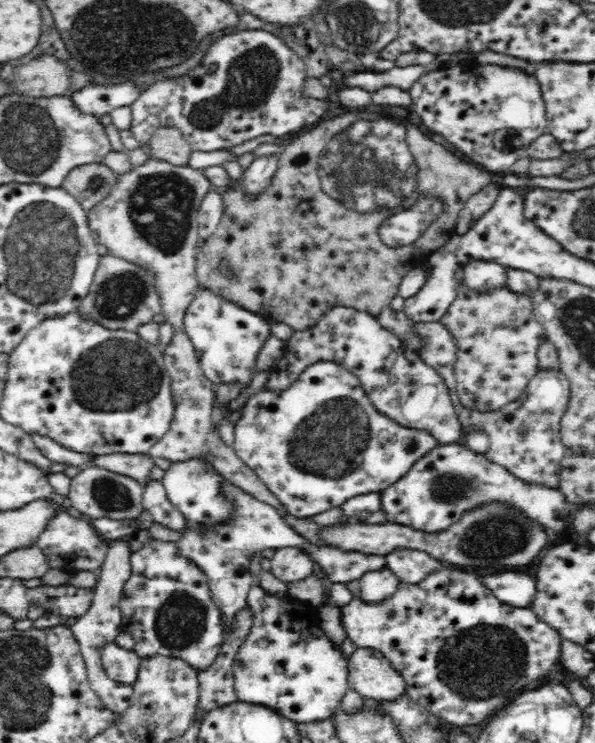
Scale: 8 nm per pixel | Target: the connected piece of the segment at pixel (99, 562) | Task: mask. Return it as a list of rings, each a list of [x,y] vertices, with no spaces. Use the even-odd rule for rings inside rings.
[[[59,508],[58,512],[47,522],[36,544],[47,557],[49,569],[58,568],[68,575],[74,576],[81,570],[98,572],[104,564],[109,548],[91,524],[80,518],[75,518]]]

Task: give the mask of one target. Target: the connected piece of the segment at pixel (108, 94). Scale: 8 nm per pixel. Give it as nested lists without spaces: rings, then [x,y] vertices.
[[[124,82],[116,86],[90,84],[71,94],[70,98],[80,112],[100,118],[115,108],[131,105],[140,94],[132,82]]]

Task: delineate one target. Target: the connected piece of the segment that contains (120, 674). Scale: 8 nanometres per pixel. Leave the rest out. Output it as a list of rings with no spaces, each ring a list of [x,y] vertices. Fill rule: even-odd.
[[[110,642],[100,650],[100,660],[107,676],[117,683],[133,686],[139,678],[142,662],[134,650],[126,650],[117,643]]]

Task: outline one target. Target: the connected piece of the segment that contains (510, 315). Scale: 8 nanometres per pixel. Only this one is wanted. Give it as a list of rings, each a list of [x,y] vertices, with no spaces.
[[[465,285],[458,290],[456,300],[438,321],[448,327],[456,340],[456,346],[459,347],[454,365],[456,392],[466,408],[495,411],[518,398],[528,381],[542,369],[538,362],[537,350],[547,341],[547,337],[544,325],[540,324],[532,313],[532,301],[529,296],[512,292],[507,286],[482,293],[470,290]]]

